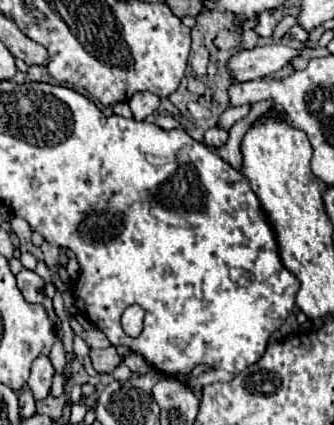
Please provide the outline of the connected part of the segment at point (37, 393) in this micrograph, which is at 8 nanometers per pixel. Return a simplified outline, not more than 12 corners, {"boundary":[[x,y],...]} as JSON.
{"boundary":[[40,355],[30,371],[28,387],[34,401],[50,393],[54,367]]}

